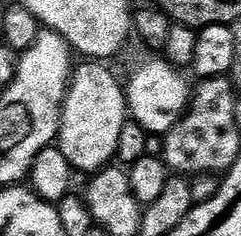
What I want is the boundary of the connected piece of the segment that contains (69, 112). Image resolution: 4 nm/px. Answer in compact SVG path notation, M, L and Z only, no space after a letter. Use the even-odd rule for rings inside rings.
M83 62L71 73L71 85L67 87L67 97L63 99L63 117L59 119L59 134L57 146L69 158L71 167L76 173L94 174L108 167L115 160L117 141L121 138L121 126L125 126L129 119L127 107L127 93L121 80L99 62Z

